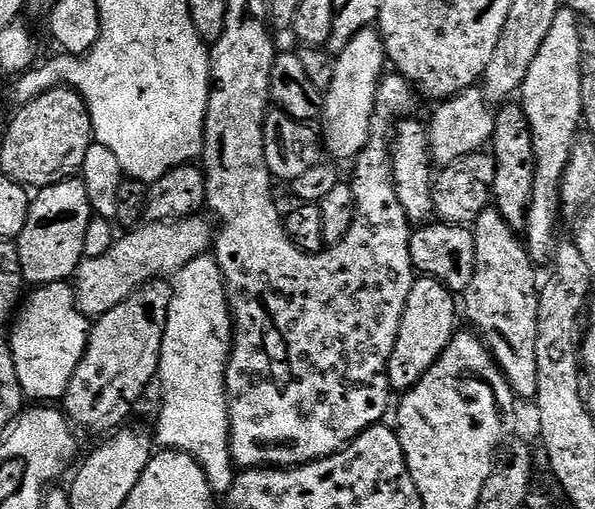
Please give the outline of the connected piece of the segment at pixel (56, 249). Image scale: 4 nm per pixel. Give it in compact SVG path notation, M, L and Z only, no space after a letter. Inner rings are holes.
M78 176L67 181L58 181L49 187L38 190L31 198L29 219L25 219L25 231L17 239L19 262L23 272L23 280L28 286L52 285L58 281L74 278L77 267L85 259L85 231L89 231L92 219L89 191L85 191L85 183Z

